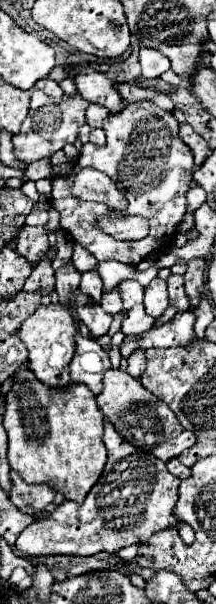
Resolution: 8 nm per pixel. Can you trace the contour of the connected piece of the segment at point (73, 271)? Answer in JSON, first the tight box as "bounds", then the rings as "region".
{"bounds":[55,260,81,308],"region":[[[67,260],[67,264],[55,272],[55,290],[59,294],[59,302],[65,304],[67,308],[71,308],[69,292],[79,286],[79,280],[81,280],[81,274],[77,272],[77,268],[73,268],[73,260]]]}

